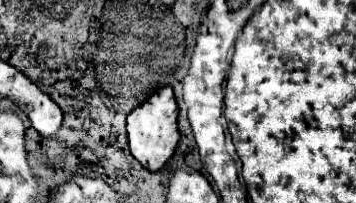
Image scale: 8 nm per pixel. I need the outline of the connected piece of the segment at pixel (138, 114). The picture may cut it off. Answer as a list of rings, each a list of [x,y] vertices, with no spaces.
[[[163,87],[155,91],[143,105],[135,107],[127,115],[127,133],[129,133],[129,145],[131,145],[131,155],[149,171],[161,171],[163,165],[171,159],[175,153],[177,141],[179,141],[179,129],[177,129],[177,113],[179,107],[173,97],[171,87]]]

